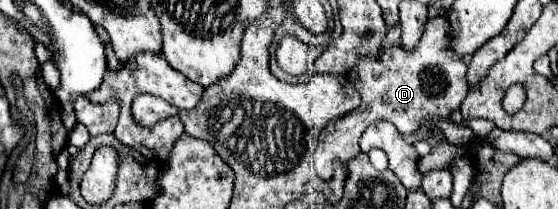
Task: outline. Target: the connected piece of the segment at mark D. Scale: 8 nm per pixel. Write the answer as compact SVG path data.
M446 18L428 20L422 38L416 48L406 50L402 44L382 46L376 56L360 54L356 66L346 74L352 86L360 92L360 106L346 116L330 122L318 138L318 146L312 153L312 166L317 176L328 181L334 174L332 162L340 160L346 164L356 158L360 152L358 140L364 130L378 120L392 122L400 134L414 134L418 122L428 120L446 120L454 108L460 108L462 98L468 94L466 64L450 52L450 24Z

